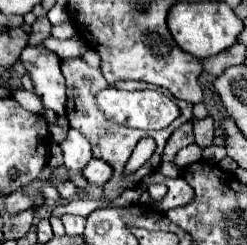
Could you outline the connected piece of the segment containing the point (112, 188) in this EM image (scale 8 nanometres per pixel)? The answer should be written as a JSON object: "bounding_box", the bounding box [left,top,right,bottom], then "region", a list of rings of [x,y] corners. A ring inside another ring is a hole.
{"bounding_box":[62,58,192,202],"region":[[[64,58],[64,60],[62,60],[62,74],[64,74],[66,86],[68,86],[66,116],[68,116],[70,128],[76,128],[76,130],[80,130],[82,134],[86,134],[86,138],[88,138],[88,142],[90,142],[90,146],[92,146],[94,158],[100,158],[100,160],[108,162],[108,164],[112,166],[112,170],[114,170],[114,172],[112,172],[112,178],[104,184],[104,192],[102,192],[102,200],[112,202],[112,200],[118,198],[124,190],[138,186],[144,176],[148,176],[148,174],[152,174],[152,172],[158,170],[158,166],[162,164],[162,150],[164,150],[166,140],[170,138],[170,134],[172,134],[178,126],[182,126],[184,122],[188,122],[188,120],[192,118],[192,104],[176,98],[174,102],[176,102],[178,108],[180,108],[180,116],[178,116],[170,126],[166,126],[166,128],[162,128],[162,130],[158,130],[158,132],[136,130],[136,128],[122,128],[122,126],[110,122],[108,118],[104,118],[104,114],[102,114],[102,112],[98,110],[98,106],[96,106],[96,94],[98,94],[98,90],[94,90],[94,86],[108,86],[108,82],[104,80],[100,68],[88,66],[82,58]],[[84,78],[90,78],[90,82],[86,82]],[[144,136],[150,136],[150,138],[156,140],[156,150],[154,150],[152,158],[150,158],[138,172],[134,172],[134,174],[130,174],[130,176],[122,176],[122,170],[124,170],[124,166],[126,166],[126,162],[128,162],[134,146],[136,146],[138,140],[144,138]]]}

